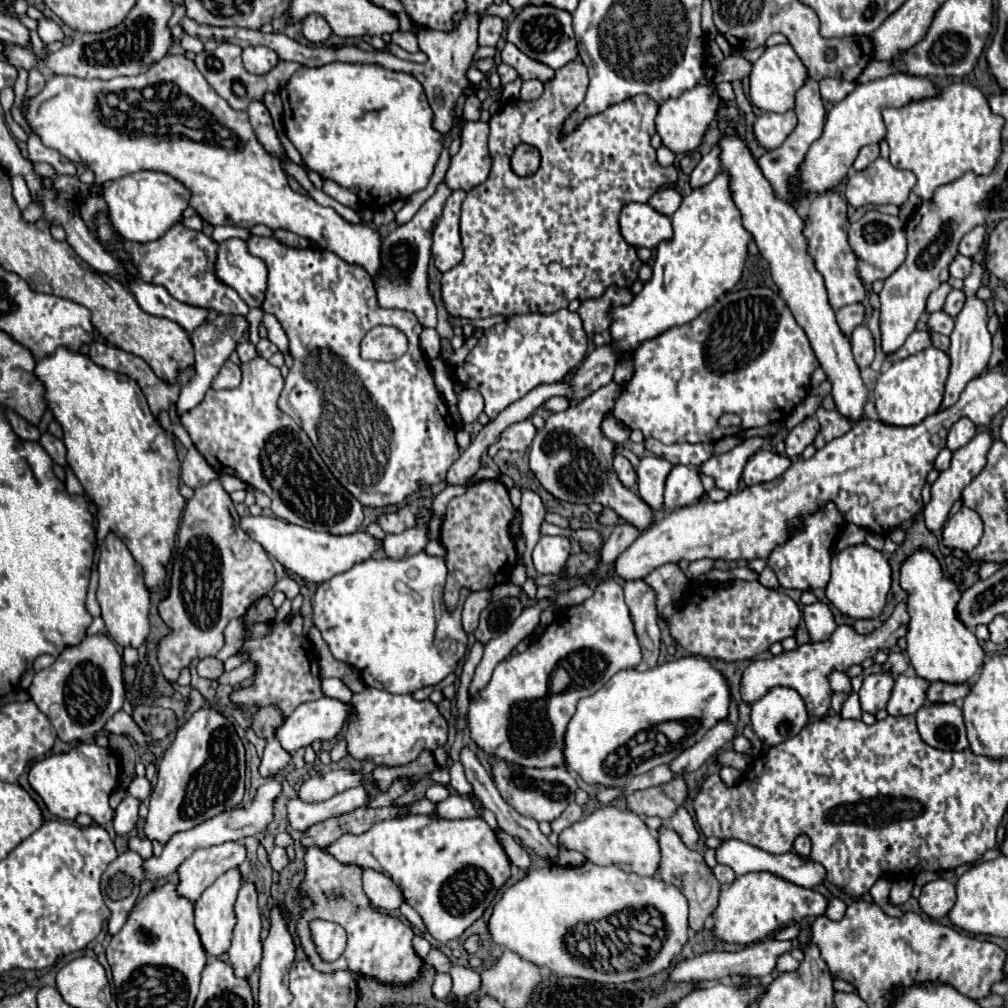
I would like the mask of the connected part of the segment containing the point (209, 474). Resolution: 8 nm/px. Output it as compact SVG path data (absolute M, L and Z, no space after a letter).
M192 447L192 449L188 449L186 459L182 461L180 477L182 477L182 481L184 481L188 487L196 489L196 487L206 485L206 483L210 483L212 479L216 479L218 473L208 465L208 461L204 461L204 457L198 453L198 449Z

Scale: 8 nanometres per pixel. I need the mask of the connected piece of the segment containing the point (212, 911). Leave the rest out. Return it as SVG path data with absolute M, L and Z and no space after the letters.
M228 869L226 873L222 873L204 893L202 897L196 901L194 905L194 913L196 913L196 929L200 933L200 939L208 951L208 955L222 955L228 951L230 941L232 941L232 931L236 925L236 915L234 915L234 903L240 891L240 885L244 883L244 877L240 873L240 869Z

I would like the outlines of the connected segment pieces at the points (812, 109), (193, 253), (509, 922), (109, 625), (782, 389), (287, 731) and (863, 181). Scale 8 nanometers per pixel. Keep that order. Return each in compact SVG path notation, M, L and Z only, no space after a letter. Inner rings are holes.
M806 77L804 85L796 91L794 111L796 111L796 117L798 117L796 129L788 135L788 139L786 139L778 149L766 151L766 153L758 159L758 165L760 165L762 173L766 175L766 179L772 183L776 195L778 195L780 199L786 199L790 205L796 205L796 201L794 201L794 197L792 197L792 195L794 195L794 189L790 189L788 177L798 171L798 165L804 161L804 155L806 155L808 147L822 135L822 127L824 127L824 121L826 121L826 111L824 111L820 93L818 93L818 83L812 81L812 77Z
M176 223L172 225L172 229L168 229L168 233L164 233L164 237L156 241L148 241L148 243L124 241L116 231L114 231L114 237L122 241L132 267L138 269L138 277L144 283L162 285L174 299L188 305L216 309L218 313L248 315L248 305L240 299L240 295L216 277L218 243L212 237L204 237L202 231L194 231L184 227L182 223Z
M546 865L540 869L528 869L526 875L510 885L502 897L494 903L492 915L488 919L488 931L496 945L506 947L512 953L518 953L522 959L548 967L562 977L580 977L596 983L626 983L650 977L670 965L670 961L682 951L682 945L688 941L688 901L682 891L674 885L664 885L656 877L640 877L636 873L624 873L622 869L610 865L580 865L580 867L562 867ZM656 907L664 921L666 937L658 951L652 951L652 959L636 969L602 973L594 967L586 967L578 961L576 955L570 955L564 937L572 931L574 925L592 923L610 917L622 909L646 909Z
M110 533L102 543L98 571L100 571L100 585L98 585L96 597L102 607L102 619L108 635L122 647L138 649L150 633L150 623L148 623L150 595L144 587L142 567L134 561L126 545L116 535Z
M768 287L726 293L694 321L672 327L640 345L632 361L634 375L624 385L612 413L628 429L640 429L644 437L654 437L666 445L716 443L718 439L736 435L744 429L784 421L794 407L806 399L810 375L820 365L804 329L796 323L784 299ZM724 413L736 413L742 423L738 427L720 427L718 417Z
M322 697L322 699L316 699L316 701L308 701L308 703L302 703L290 717L286 717L280 727L276 727L274 737L280 741L284 751L292 753L292 751L296 751L300 747L310 745L316 739L332 741L340 733L340 729L344 727L344 723L348 721L350 715L352 715L352 705L348 705L348 703L342 703L342 701L336 701L336 699L328 699L328 697Z
M878 157L868 169L854 173L846 181L844 197L852 207L862 205L902 205L912 187L916 185L916 175L906 169L896 169L888 159Z

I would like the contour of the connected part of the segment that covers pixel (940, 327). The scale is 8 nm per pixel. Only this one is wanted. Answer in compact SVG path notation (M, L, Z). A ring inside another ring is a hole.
M936 311L936 313L930 313L928 315L928 327L936 333L942 333L942 335L950 335L952 329L954 329L954 317L948 317L948 313L944 311Z

